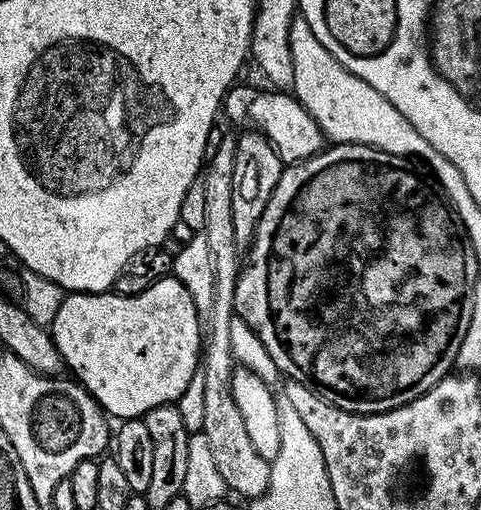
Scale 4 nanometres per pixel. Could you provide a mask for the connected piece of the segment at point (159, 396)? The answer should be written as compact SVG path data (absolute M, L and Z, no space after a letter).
M174 275L160 277L152 280L150 283L152 285L148 289L143 289L140 293L133 294L132 297L118 297L115 291L105 293L68 292L63 298L61 307L57 307L57 315L49 327L53 343L57 347L57 351L63 356L64 366L68 370L72 369L70 372L73 374L74 380L78 381L90 393L91 398L103 408L104 413L112 418L139 419L151 409L178 402L178 397L190 387L191 380L194 377L196 380L197 370L201 365L201 314L195 310L195 304L189 295L189 291L185 291L185 287Z

